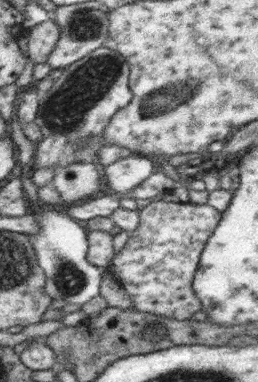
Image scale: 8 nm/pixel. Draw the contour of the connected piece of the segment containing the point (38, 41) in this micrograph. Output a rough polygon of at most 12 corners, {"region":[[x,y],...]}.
{"region":[[54,19],[29,29],[29,59],[46,63],[59,40]]}

